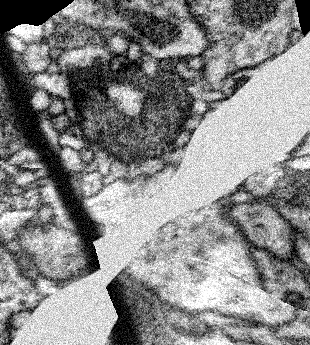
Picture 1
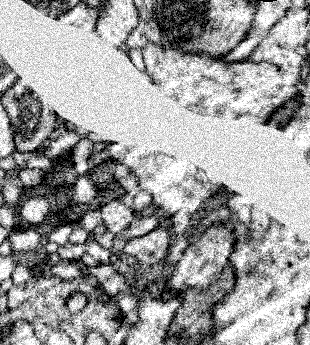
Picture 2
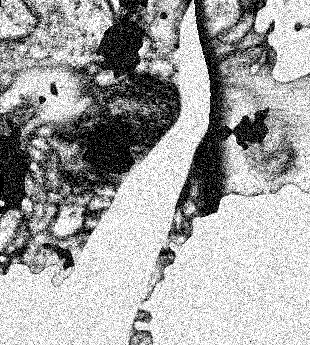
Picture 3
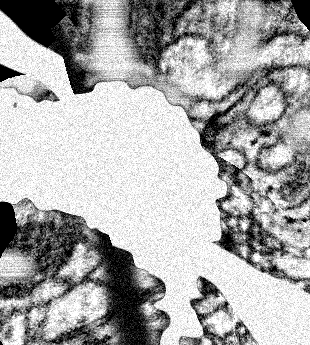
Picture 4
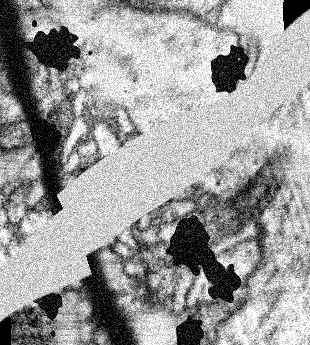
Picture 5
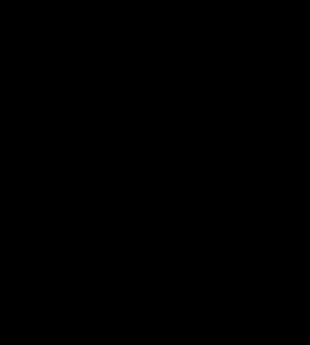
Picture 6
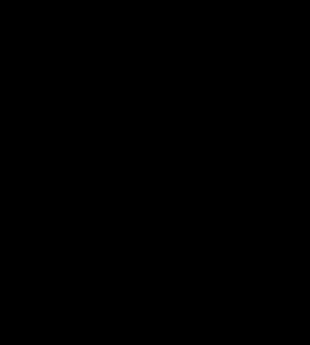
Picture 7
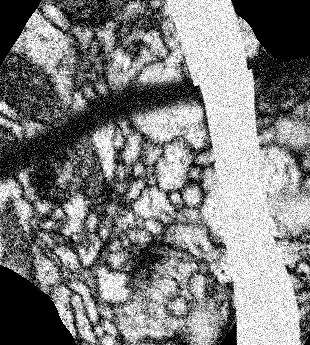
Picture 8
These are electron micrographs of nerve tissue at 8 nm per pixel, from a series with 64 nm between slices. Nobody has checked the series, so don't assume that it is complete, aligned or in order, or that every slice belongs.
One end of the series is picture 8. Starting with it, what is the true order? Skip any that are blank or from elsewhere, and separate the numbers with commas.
8, 3, 1, 4, 2, 5

